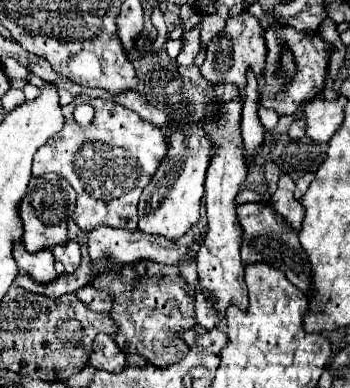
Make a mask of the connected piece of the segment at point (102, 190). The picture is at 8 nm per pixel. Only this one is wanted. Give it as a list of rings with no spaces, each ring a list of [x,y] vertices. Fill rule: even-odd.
[[[85,94],[76,95],[71,105],[63,107],[63,115],[65,127],[35,153],[33,175],[55,171],[73,185],[77,191],[73,221],[83,231],[91,231],[99,225],[135,231],[139,195],[159,161],[167,155],[167,135],[157,125],[143,121],[135,111]],[[84,103],[95,107],[95,119],[89,127],[79,127],[73,119],[74,108]]]

